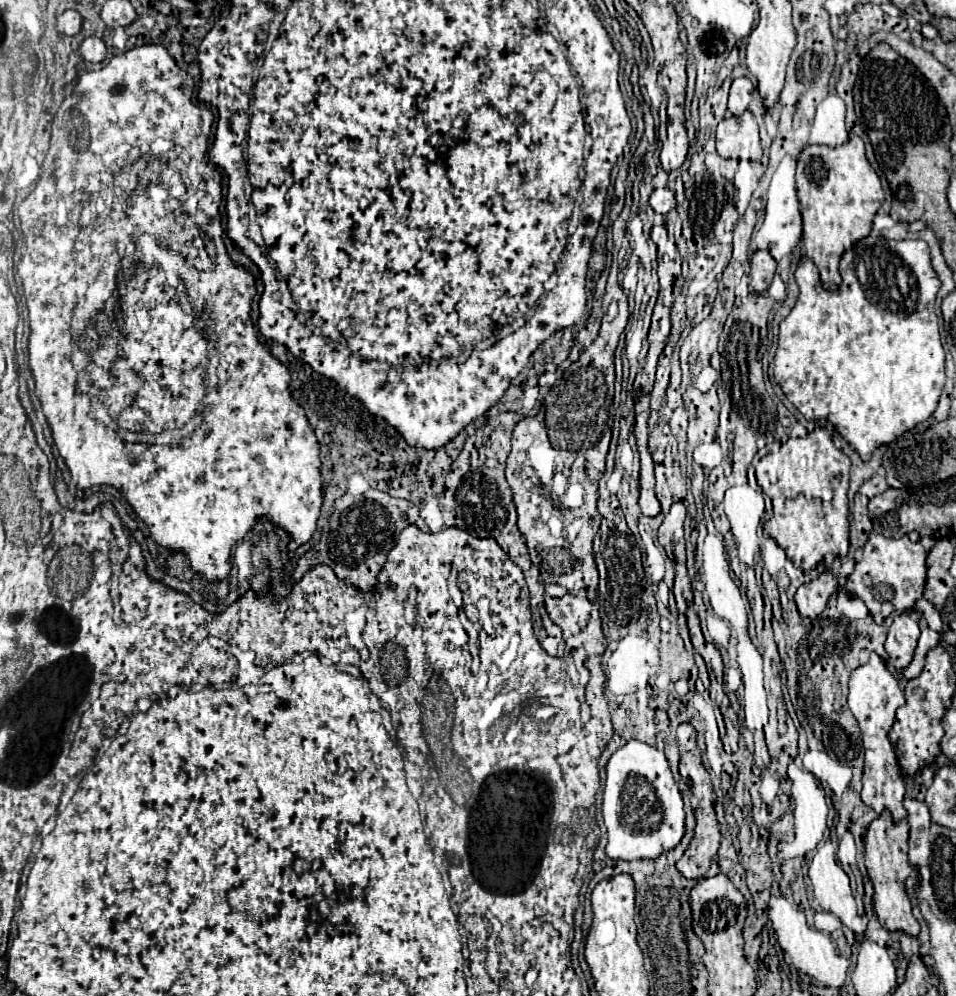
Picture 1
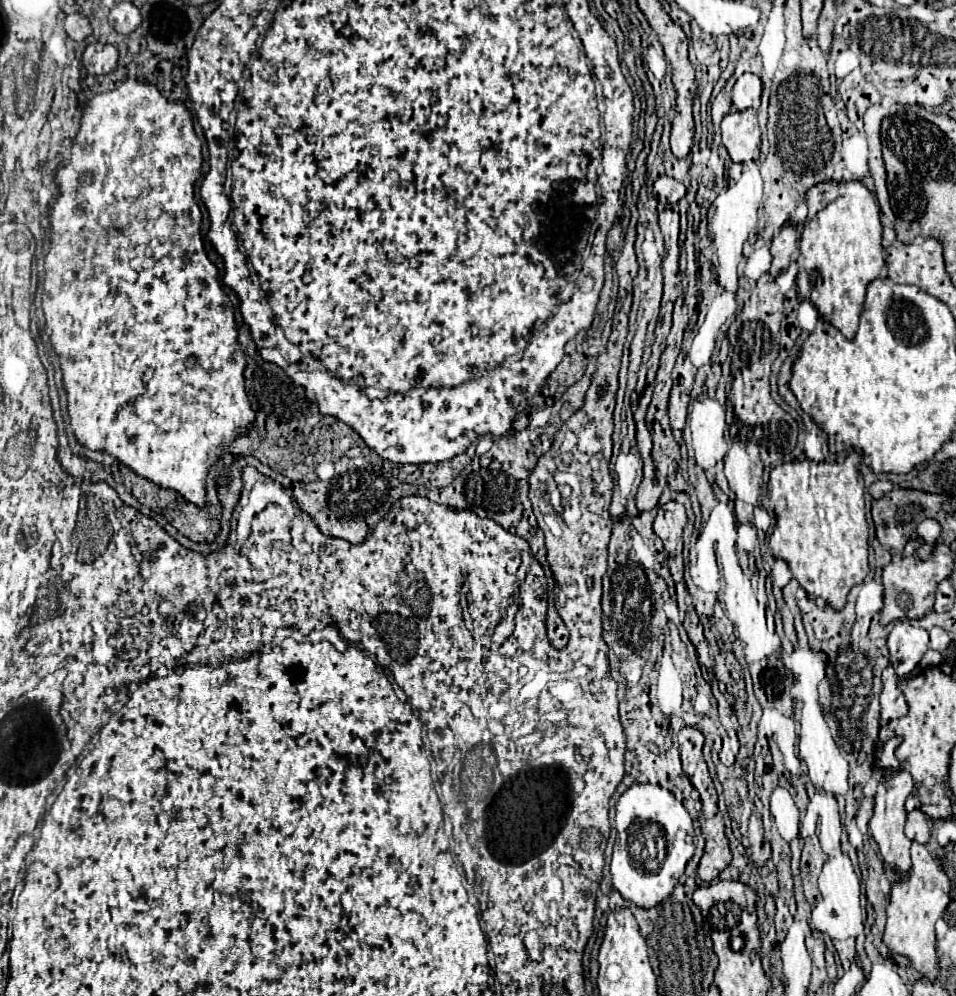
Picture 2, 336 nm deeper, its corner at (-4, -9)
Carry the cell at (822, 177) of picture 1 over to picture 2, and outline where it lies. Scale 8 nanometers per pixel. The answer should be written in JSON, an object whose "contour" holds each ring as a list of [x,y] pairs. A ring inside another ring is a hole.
{"contour":[[[819,182],[811,190],[807,190],[807,206],[809,216],[803,224],[801,242],[799,242],[799,274],[797,274],[797,290],[801,298],[809,298],[819,314],[831,322],[845,338],[853,338],[859,324],[859,314],[863,310],[865,290],[867,284],[875,278],[879,278],[883,266],[885,266],[885,252],[881,244],[881,210],[877,204],[875,194],[865,188],[861,182]]]}

